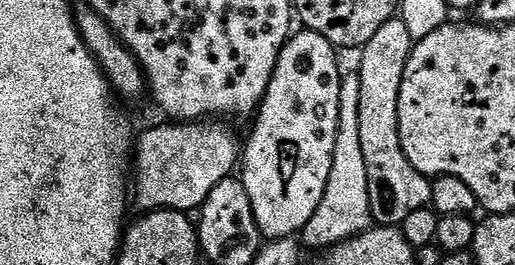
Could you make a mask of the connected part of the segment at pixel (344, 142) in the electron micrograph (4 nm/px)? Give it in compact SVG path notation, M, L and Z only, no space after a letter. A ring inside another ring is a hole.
M348 73L341 79L339 90L339 122L334 142L334 162L326 194L319 203L315 214L300 233L301 245L305 248L331 248L350 237L359 236L373 225L370 210L369 178L363 157L362 142L359 141L358 103L361 97L359 73ZM308 247L308 248L307 248Z

